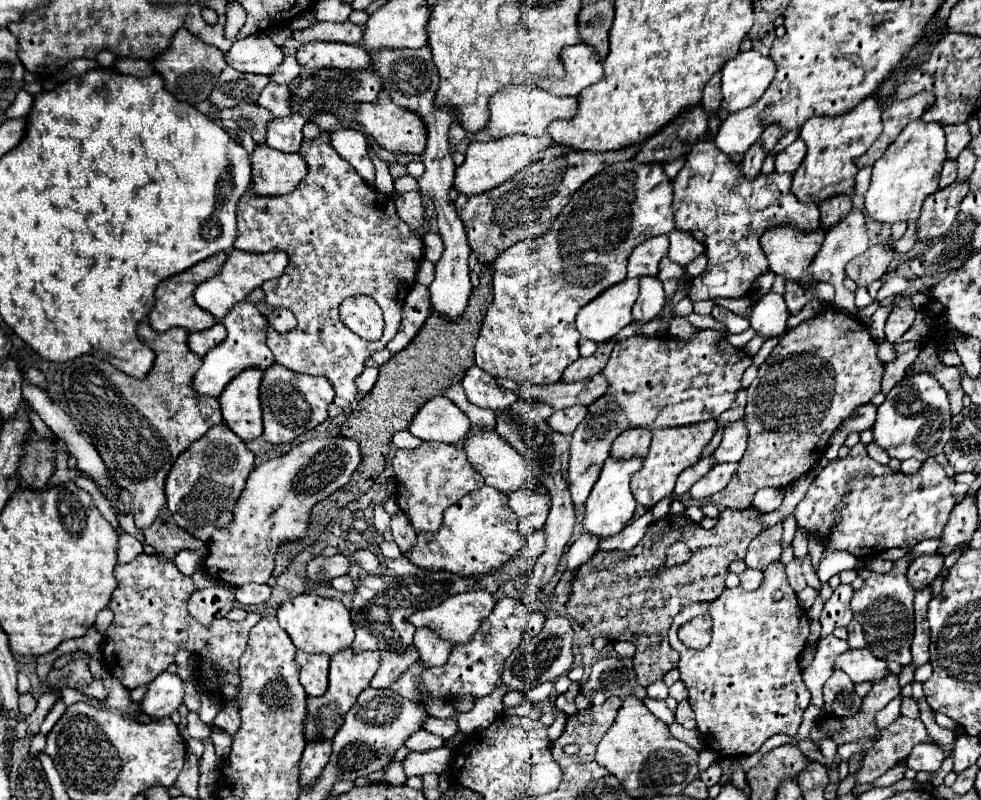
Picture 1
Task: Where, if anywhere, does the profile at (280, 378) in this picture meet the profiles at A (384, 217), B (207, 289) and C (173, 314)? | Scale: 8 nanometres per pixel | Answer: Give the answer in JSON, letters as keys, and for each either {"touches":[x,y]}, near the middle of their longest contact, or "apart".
{"A":{"touches":[310,374]},"B":"apart","C":"apart"}

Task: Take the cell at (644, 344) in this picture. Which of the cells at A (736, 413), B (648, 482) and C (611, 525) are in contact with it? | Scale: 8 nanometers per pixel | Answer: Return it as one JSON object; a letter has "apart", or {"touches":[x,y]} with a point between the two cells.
{"A":{"touches":[729,406]},"B":{"touches":[683,425]},"C":{"touches":[596,481]}}

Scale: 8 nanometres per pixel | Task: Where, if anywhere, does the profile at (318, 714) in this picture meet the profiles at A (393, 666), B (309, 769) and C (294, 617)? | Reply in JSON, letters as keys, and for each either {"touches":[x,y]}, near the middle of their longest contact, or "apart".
{"A":{"touches":[377,669]},"B":{"touches":[319,740]},"C":{"touches":[340,649]}}

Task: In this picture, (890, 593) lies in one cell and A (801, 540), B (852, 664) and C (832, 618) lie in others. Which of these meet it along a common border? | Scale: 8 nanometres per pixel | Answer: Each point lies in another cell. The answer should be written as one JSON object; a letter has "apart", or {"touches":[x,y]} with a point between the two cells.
{"A":"apart","B":{"touches":[870,652]},"C":{"touches":[851,609]}}

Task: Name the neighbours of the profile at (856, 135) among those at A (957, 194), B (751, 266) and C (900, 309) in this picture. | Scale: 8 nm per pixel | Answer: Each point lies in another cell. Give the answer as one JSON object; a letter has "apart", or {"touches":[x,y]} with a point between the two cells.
{"A":"apart","B":{"touches":[798,197]},"C":"apart"}

